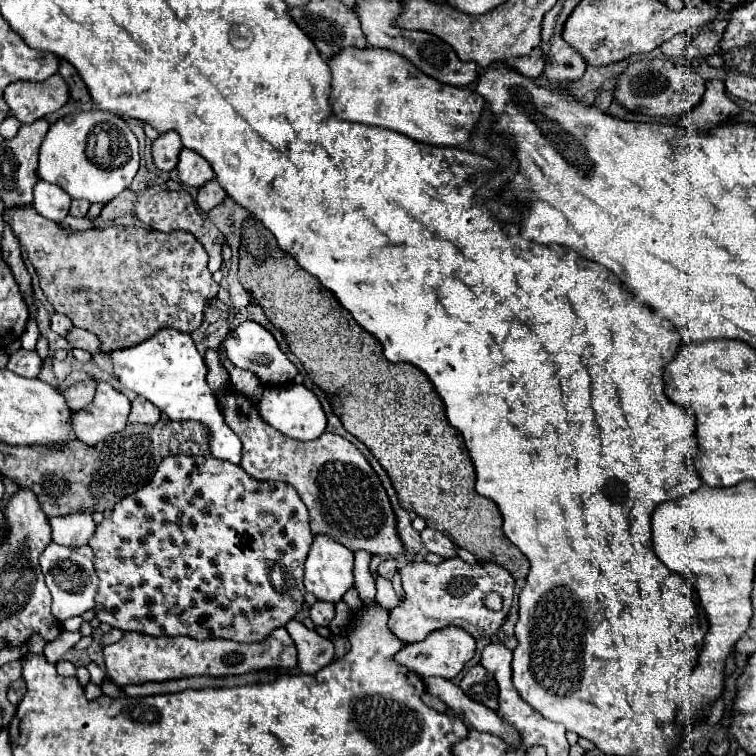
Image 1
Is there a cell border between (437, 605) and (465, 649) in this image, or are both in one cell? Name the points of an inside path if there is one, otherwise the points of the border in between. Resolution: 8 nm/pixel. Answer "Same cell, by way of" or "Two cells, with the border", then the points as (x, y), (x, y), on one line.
Two cells, with the border (403, 644), (424, 641), (425, 637), (428, 637), (431, 633), (444, 628), (464, 629), (476, 640)

